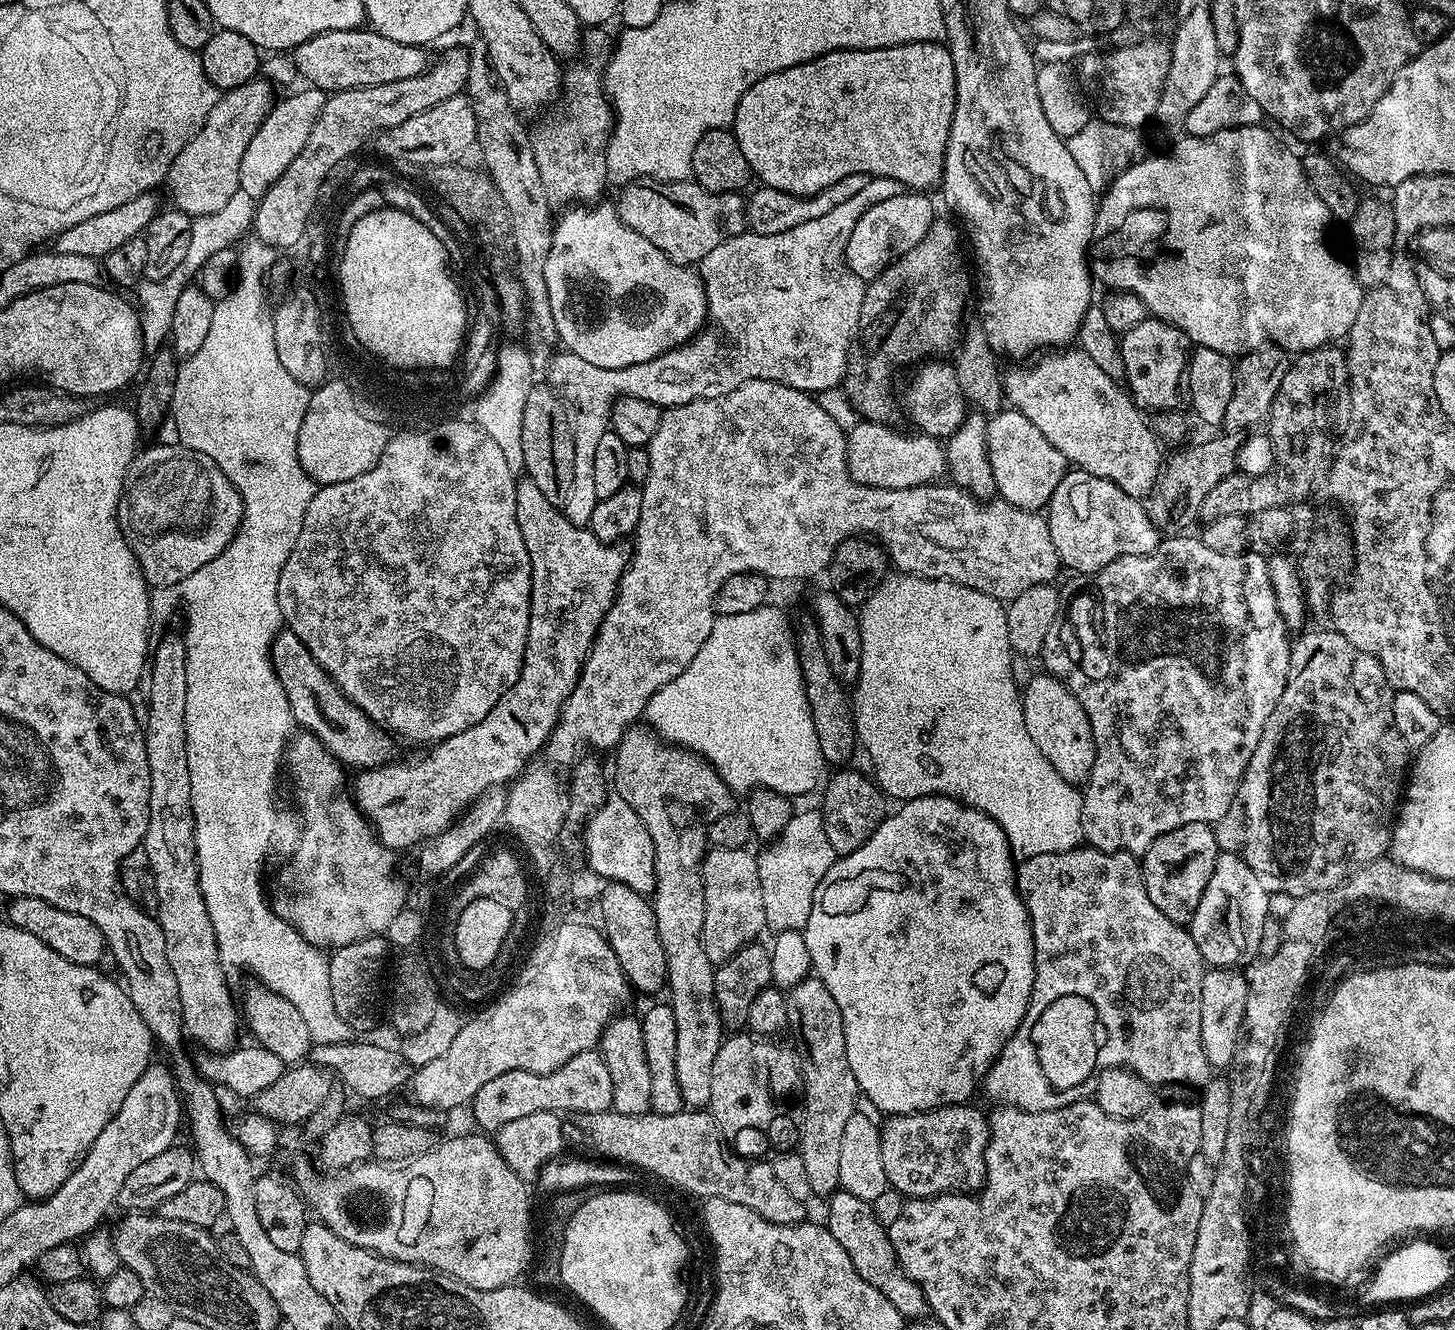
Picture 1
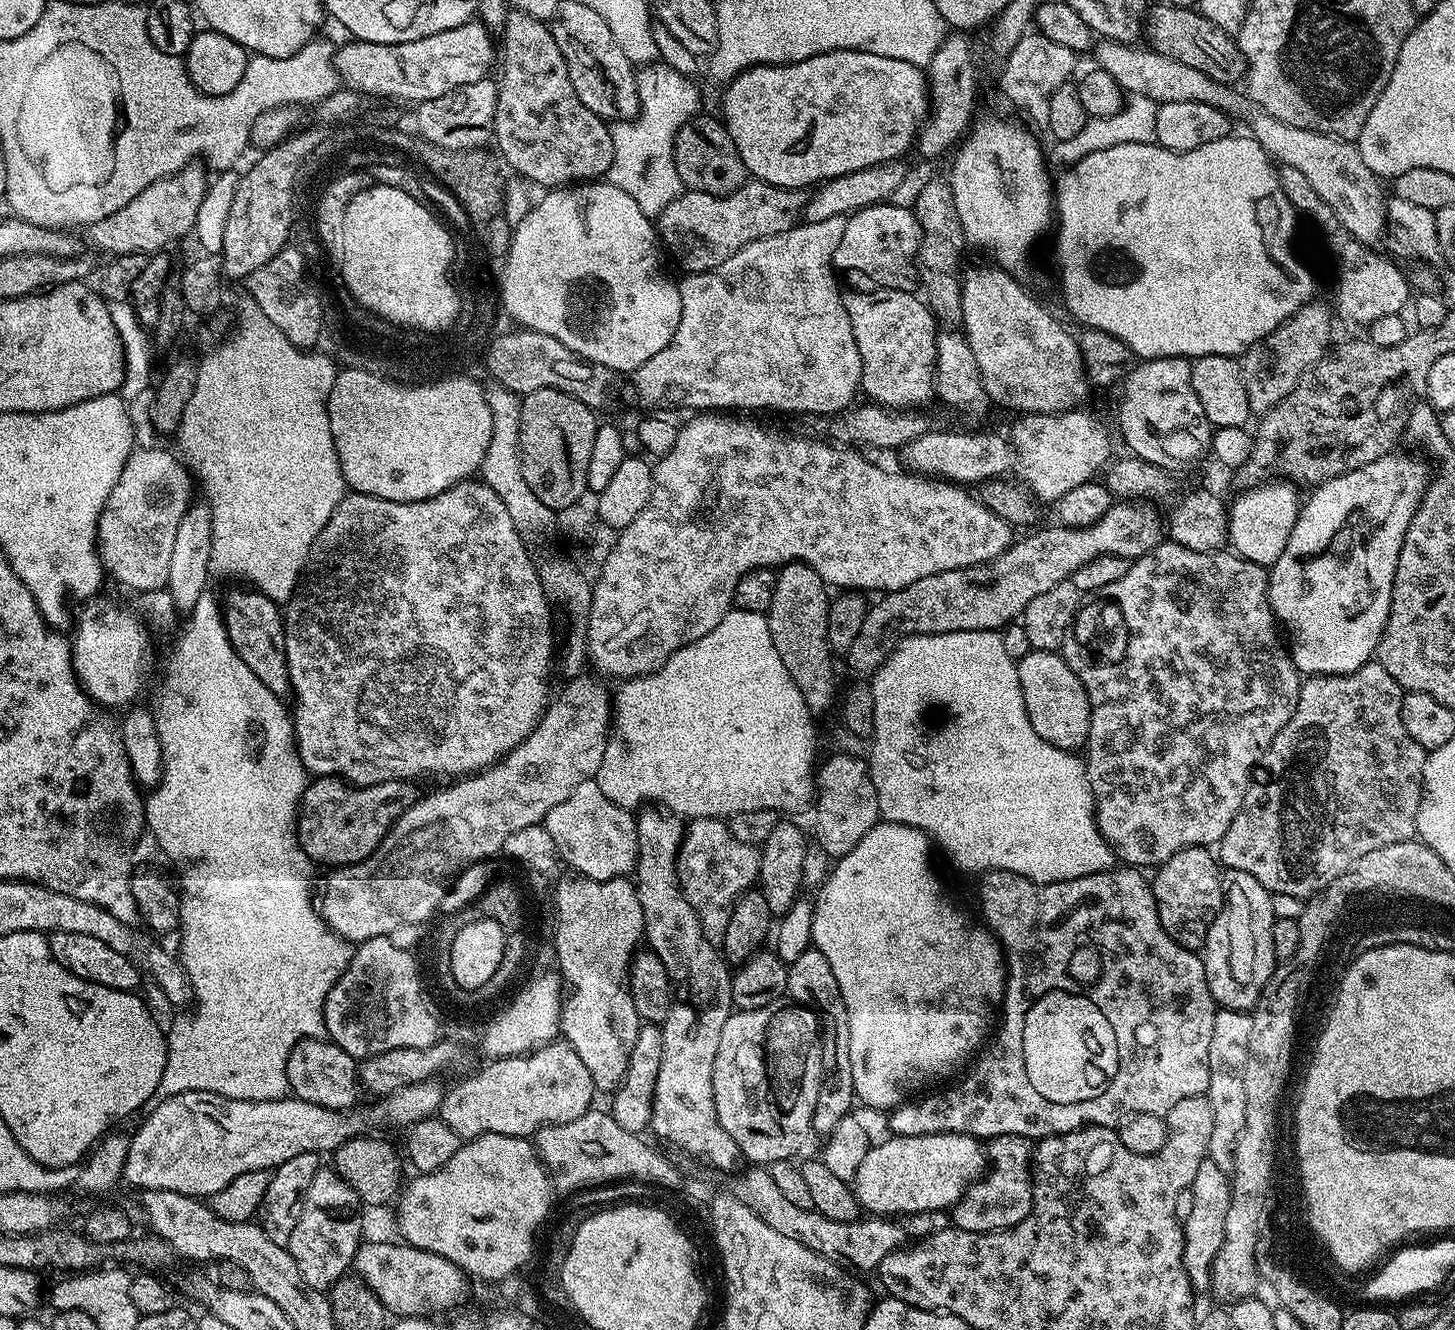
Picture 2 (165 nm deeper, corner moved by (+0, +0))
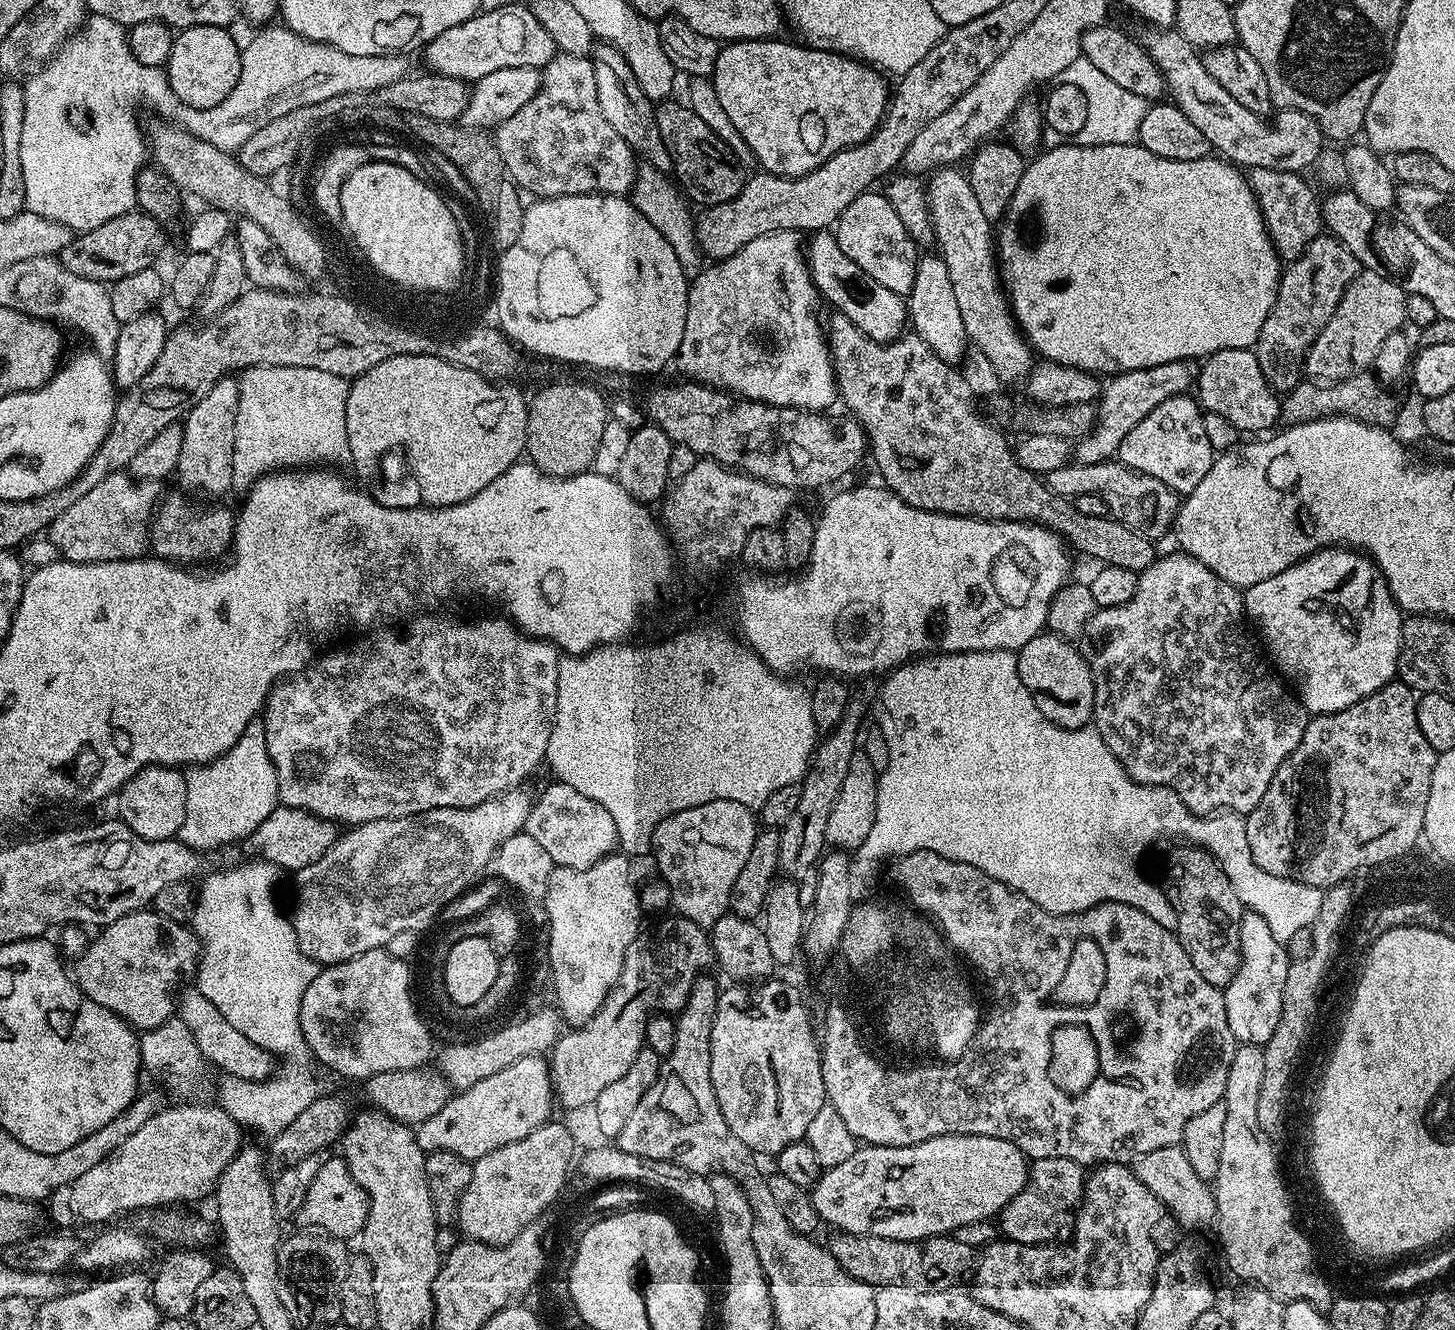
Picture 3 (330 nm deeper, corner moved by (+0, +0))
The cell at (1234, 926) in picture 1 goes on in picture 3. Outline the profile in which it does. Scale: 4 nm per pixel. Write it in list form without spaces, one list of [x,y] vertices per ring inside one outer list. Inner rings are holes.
[[[1245,911],[1239,917],[1240,932],[1240,969],[1234,974],[1228,987],[1223,989],[1226,1002],[1226,1022],[1230,1022],[1230,1034],[1234,1034],[1237,1045],[1255,1044],[1263,1046],[1274,1038],[1274,1030],[1278,1030],[1278,1020],[1282,1018],[1282,994],[1286,990],[1286,974],[1290,963],[1288,949],[1274,934],[1270,934],[1270,926],[1266,926],[1266,918],[1257,912]]]

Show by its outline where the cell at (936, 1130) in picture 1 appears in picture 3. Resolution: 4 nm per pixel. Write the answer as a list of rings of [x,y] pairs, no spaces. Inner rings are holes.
[[[1042,1158],[1031,1161],[1023,1190],[998,1217],[999,1231],[1019,1244],[1051,1244],[1060,1231],[1073,1223],[1084,1198],[1085,1165],[1070,1158]]]

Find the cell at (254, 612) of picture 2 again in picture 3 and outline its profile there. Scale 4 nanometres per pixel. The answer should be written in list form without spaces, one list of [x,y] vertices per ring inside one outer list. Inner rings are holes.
[[[175,491],[169,496],[167,493],[152,513],[148,525],[151,551],[159,559],[171,560],[181,566],[200,566],[205,563],[204,559],[216,562],[227,557],[236,538],[236,516],[233,509],[231,512],[230,509],[223,508],[220,502],[199,504],[196,501],[199,499],[193,498],[187,491]]]

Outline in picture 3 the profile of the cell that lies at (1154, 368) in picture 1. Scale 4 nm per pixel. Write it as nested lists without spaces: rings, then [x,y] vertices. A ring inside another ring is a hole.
[[[1181,394],[1174,398],[1166,398],[1166,402],[1162,402],[1162,406],[1150,410],[1150,414],[1146,414],[1146,418],[1142,418],[1142,422],[1138,422],[1138,426],[1134,426],[1134,430],[1130,430],[1130,434],[1126,434],[1126,438],[1122,438],[1118,453],[1119,463],[1125,464],[1135,472],[1150,474],[1150,478],[1158,478],[1158,482],[1170,486],[1177,494],[1194,491],[1198,482],[1202,482],[1202,478],[1206,478],[1206,470],[1210,470],[1214,459],[1212,447],[1209,440],[1206,439],[1206,429],[1202,427],[1204,412],[1201,405],[1193,397],[1192,401],[1190,397],[1191,395]]]

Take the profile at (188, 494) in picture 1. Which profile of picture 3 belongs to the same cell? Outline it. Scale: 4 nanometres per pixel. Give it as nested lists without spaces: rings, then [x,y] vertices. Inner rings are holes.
[[[127,471],[110,474],[94,490],[90,490],[69,506],[63,514],[54,518],[51,528],[47,529],[46,536],[52,539],[63,559],[75,564],[97,564],[98,562],[114,562],[115,560],[139,560],[149,551],[148,525],[156,505],[162,499],[161,485],[155,480],[133,480]]]

